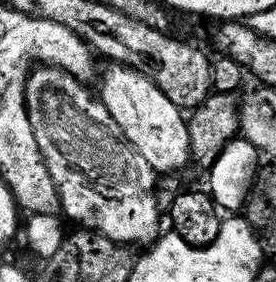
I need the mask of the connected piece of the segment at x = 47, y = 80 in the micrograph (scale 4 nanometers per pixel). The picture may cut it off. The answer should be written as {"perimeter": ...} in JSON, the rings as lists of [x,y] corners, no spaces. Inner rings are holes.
{"perimeter":[[[36,67],[31,70],[24,91],[30,137],[40,148],[48,174],[56,184],[63,216],[115,241],[117,246],[151,246],[162,233],[160,211],[152,194],[157,177],[154,166],[113,125],[106,106],[84,93],[80,85],[83,84],[77,78],[62,69]]]}

